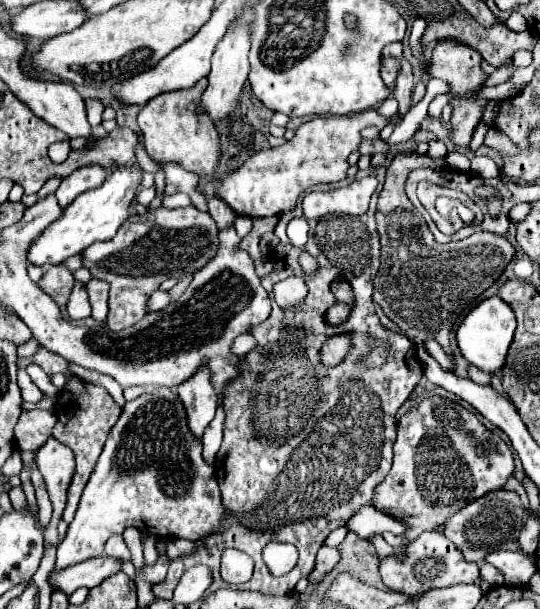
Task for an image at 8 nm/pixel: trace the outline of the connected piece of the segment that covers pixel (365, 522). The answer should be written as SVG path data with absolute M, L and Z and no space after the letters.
M363 505L347 523L349 531L355 531L359 537L371 537L373 533L385 533L385 531L391 531L391 533L405 533L405 527L393 519L387 519L387 515L379 513L375 507L371 505Z

